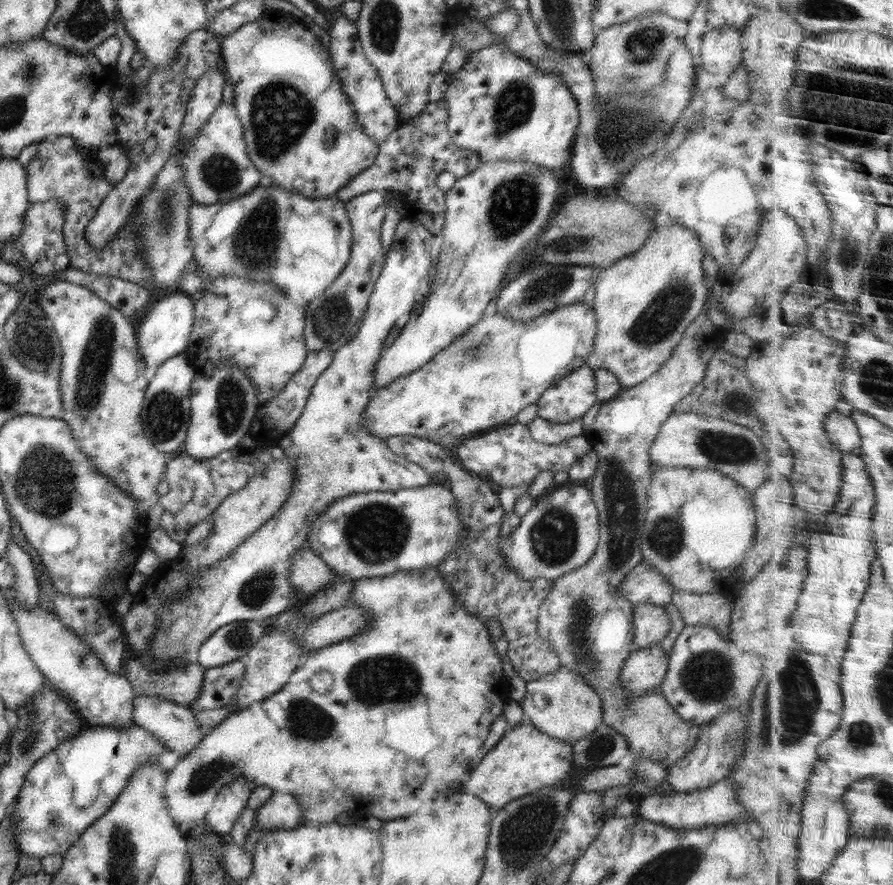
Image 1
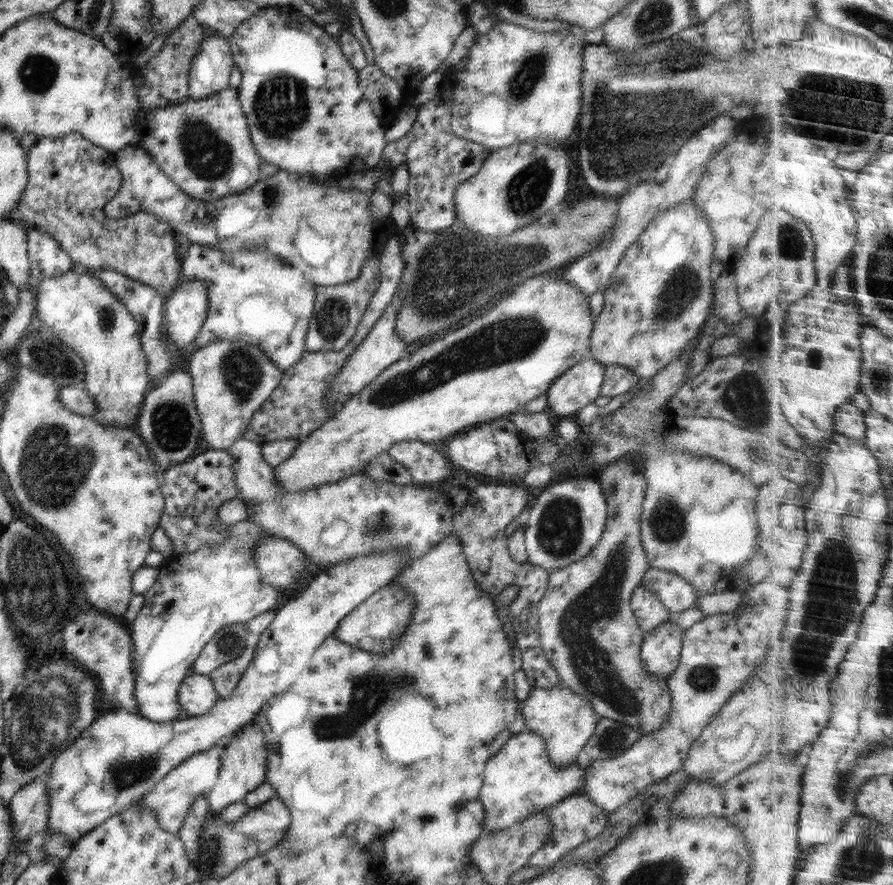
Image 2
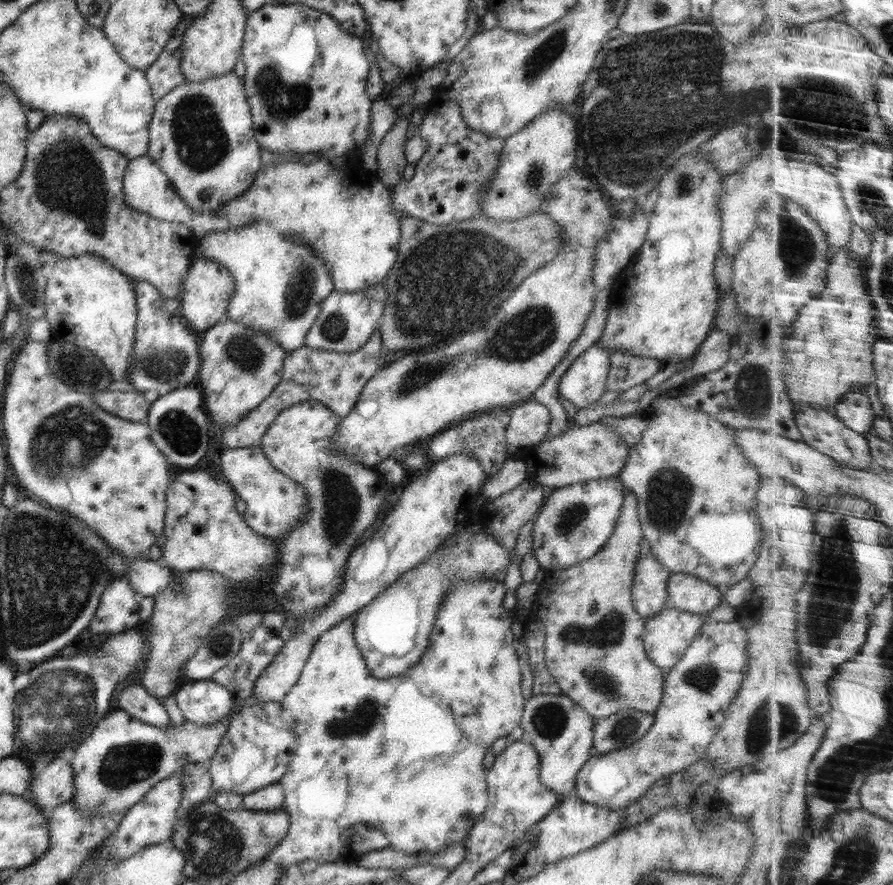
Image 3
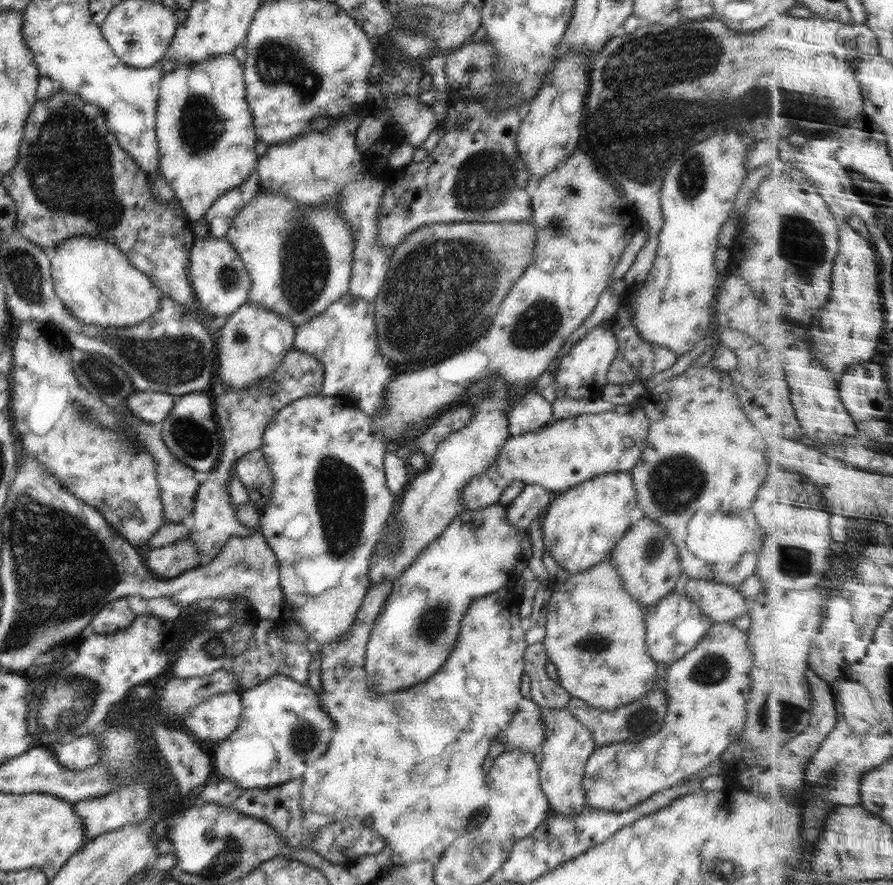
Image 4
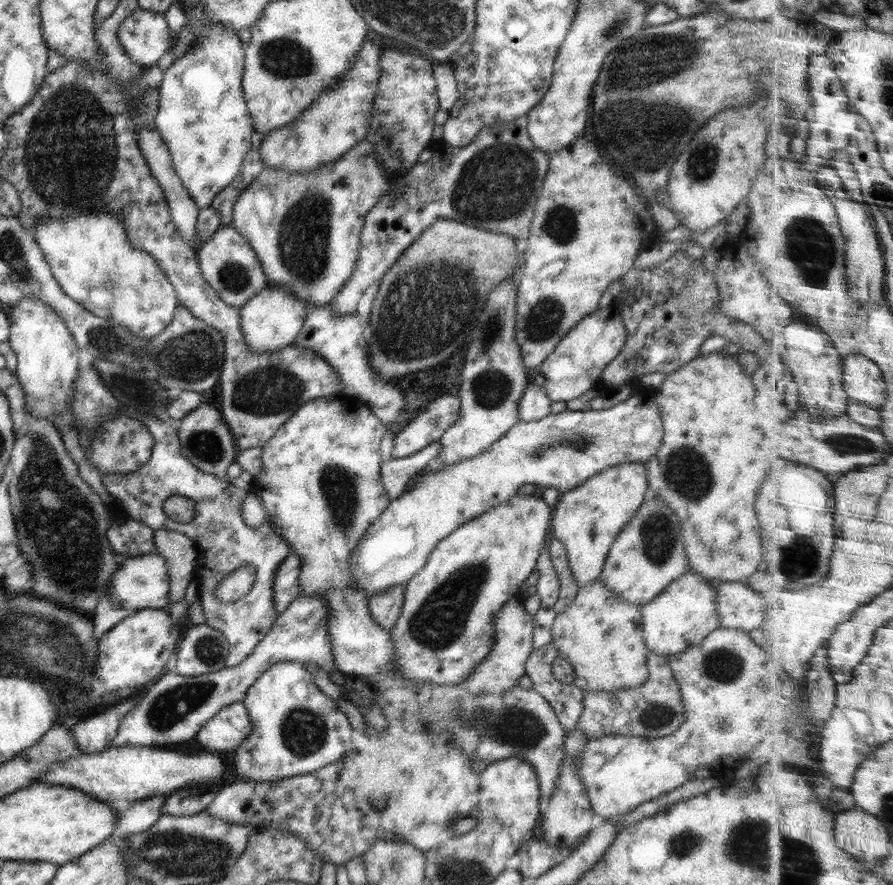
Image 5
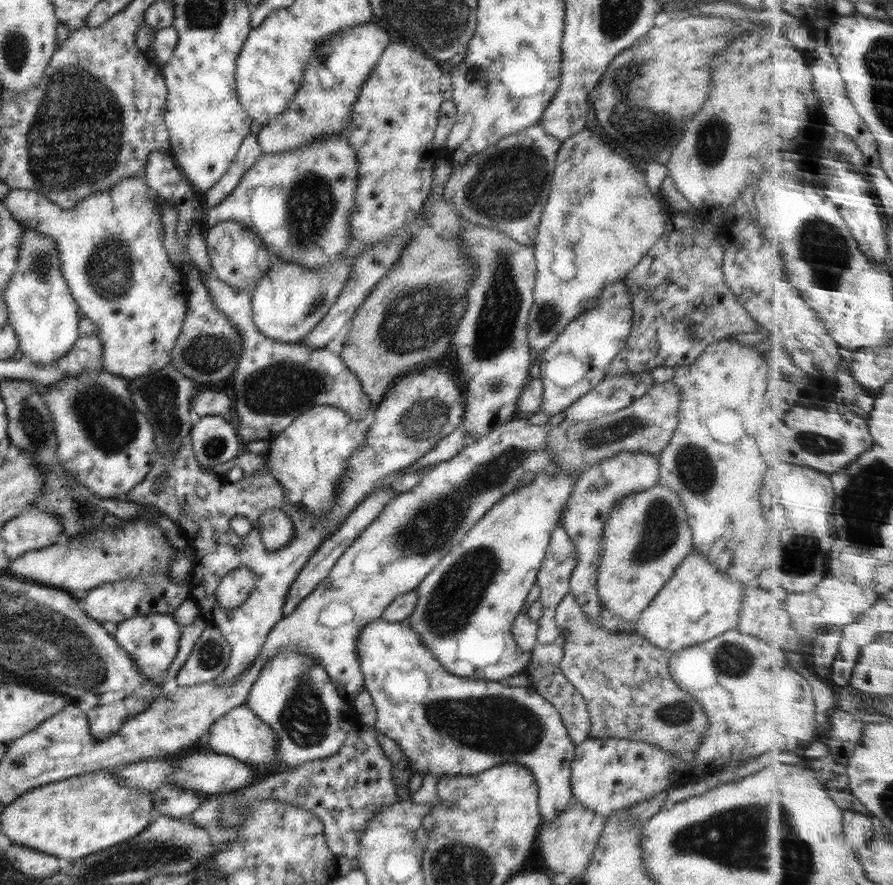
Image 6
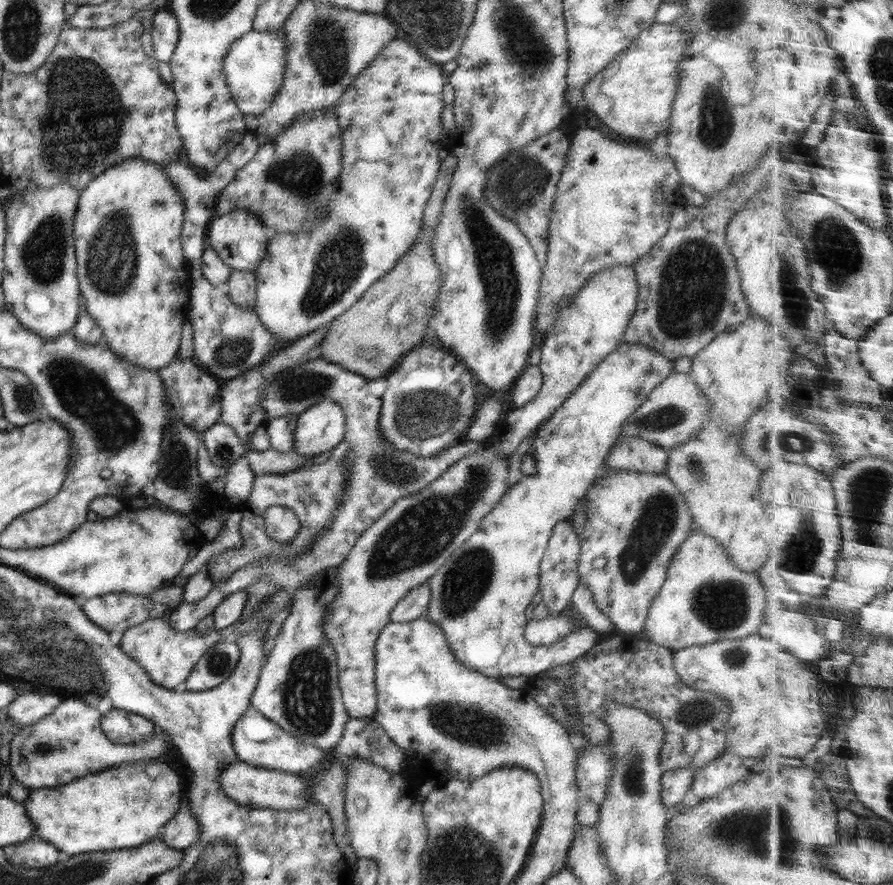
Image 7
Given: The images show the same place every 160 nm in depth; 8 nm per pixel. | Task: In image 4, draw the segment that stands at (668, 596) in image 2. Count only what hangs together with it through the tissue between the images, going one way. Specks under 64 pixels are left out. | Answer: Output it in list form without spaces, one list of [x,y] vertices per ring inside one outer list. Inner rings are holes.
[[[690,578],[682,590],[714,623],[730,622],[744,614],[749,615],[750,600],[744,598],[736,587],[728,584]]]

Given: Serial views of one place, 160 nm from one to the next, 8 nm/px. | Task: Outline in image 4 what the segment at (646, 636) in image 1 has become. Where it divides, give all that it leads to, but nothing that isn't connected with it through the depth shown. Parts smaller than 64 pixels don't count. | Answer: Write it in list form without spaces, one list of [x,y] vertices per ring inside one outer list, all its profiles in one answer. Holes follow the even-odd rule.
[[[645,515],[629,526],[624,536],[617,541],[609,559],[620,573],[630,596],[633,596],[634,600],[644,609],[670,595],[682,573],[677,546],[669,538],[663,526],[655,520],[646,518]]]

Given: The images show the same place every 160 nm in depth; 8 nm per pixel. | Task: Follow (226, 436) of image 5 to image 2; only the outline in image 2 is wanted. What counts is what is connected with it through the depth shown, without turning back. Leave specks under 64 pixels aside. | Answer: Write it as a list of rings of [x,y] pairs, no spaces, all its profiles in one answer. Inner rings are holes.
[[[172,369],[147,391],[136,426],[158,467],[167,469],[170,464],[184,462],[194,456],[198,440],[202,438],[202,423],[193,399],[192,377],[186,370]]]

